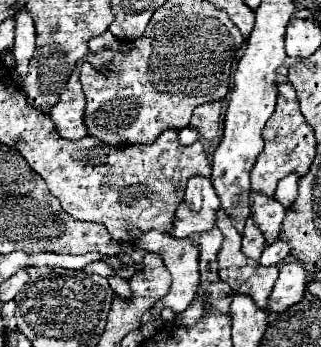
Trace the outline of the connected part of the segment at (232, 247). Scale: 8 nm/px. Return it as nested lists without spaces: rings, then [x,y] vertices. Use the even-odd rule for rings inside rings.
[[[220,211],[220,217],[218,217],[218,229],[224,233],[224,243],[220,247],[220,253],[218,253],[218,275],[224,283],[228,283],[234,293],[242,293],[242,295],[248,295],[254,299],[254,303],[268,313],[268,297],[272,293],[272,287],[276,283],[276,277],[278,277],[278,265],[276,267],[260,267],[257,261],[251,260],[240,253],[240,235],[236,233],[234,225],[230,223],[228,215],[224,211]]]

